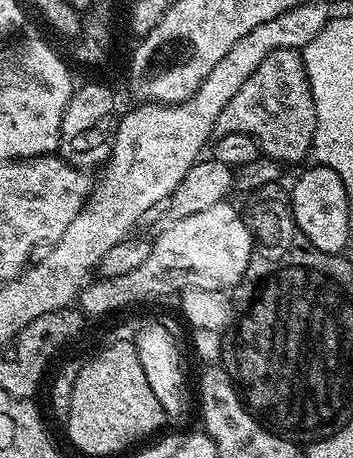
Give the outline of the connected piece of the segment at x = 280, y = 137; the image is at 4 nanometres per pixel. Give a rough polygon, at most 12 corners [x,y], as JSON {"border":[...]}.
{"border":[[275,50],[222,108],[281,164],[309,157],[316,105],[294,50]]}

